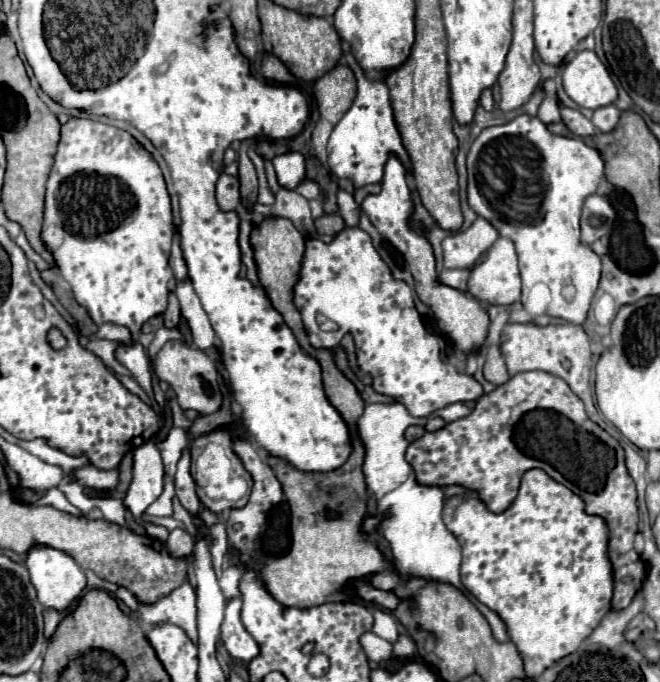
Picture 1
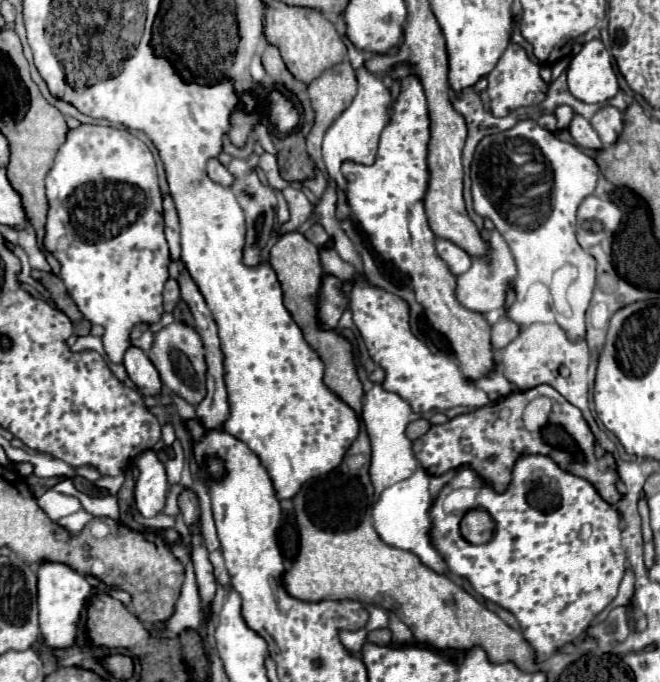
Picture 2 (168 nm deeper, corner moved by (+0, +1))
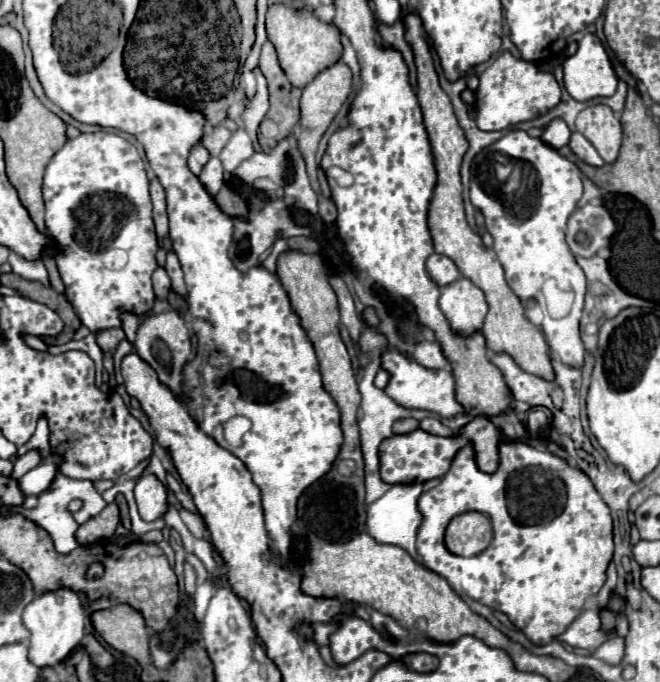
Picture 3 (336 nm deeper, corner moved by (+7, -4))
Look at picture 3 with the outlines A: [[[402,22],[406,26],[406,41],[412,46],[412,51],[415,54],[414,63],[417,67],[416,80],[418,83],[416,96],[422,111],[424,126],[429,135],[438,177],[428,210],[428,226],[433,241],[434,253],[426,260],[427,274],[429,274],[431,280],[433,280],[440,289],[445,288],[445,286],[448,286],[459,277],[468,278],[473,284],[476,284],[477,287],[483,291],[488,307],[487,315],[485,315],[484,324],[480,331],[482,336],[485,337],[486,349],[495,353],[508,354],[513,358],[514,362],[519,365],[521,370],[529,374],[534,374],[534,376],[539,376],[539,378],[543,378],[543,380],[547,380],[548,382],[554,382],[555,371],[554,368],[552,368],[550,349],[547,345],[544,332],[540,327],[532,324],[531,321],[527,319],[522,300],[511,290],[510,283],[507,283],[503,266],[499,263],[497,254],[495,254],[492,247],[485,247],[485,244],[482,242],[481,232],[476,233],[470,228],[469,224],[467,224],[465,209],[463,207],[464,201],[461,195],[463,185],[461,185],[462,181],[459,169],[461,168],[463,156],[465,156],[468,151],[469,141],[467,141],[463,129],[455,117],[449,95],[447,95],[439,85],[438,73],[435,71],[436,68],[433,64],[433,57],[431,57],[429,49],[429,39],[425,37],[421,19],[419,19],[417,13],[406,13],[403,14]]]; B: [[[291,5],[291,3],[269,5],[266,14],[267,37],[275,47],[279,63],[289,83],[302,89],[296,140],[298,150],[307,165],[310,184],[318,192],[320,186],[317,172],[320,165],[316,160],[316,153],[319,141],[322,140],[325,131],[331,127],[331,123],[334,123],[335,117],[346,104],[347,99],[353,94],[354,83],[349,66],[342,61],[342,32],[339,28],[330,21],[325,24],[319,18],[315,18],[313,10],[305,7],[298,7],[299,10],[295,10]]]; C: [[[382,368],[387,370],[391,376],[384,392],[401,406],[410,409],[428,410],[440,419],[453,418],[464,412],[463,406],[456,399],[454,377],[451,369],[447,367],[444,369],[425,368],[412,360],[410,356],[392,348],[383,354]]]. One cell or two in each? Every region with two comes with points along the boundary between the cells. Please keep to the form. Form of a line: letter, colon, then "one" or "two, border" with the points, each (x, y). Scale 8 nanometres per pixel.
A: two, border (434, 253), (440, 253), (449, 258), (462, 276)
B: two, border (341, 61), (336, 61), (321, 71), (301, 88)
C: one

